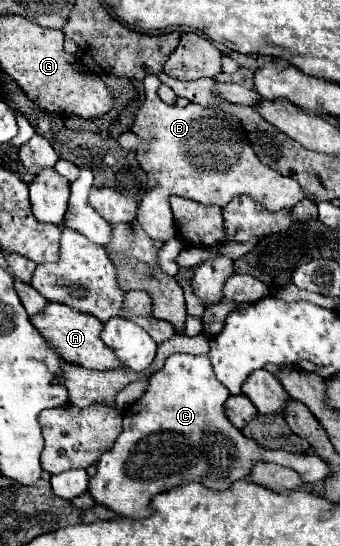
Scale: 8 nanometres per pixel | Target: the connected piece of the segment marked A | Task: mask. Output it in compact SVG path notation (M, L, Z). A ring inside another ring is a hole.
M50 302L46 304L46 308L32 318L34 328L38 328L38 332L42 334L42 338L54 346L54 350L72 364L84 366L84 368L92 368L92 370L128 370L118 358L116 354L102 342L100 334L104 330L104 324L90 316L90 314L82 314L82 312L74 312L64 304L56 304Z

